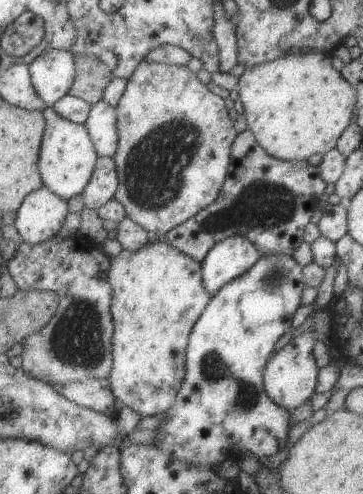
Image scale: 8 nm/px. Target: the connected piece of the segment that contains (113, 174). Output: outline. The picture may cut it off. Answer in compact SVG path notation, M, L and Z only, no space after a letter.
M100 157L95 174L84 190L85 207L99 211L115 199L119 190L119 171L115 158Z

